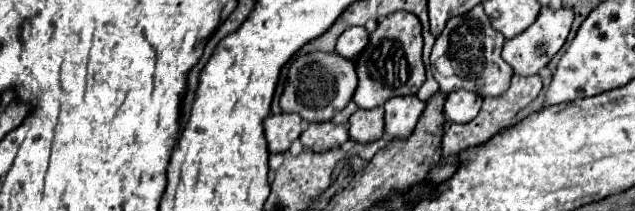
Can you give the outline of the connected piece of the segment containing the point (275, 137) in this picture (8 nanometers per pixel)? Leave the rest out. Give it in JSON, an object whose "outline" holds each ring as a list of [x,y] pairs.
{"outline":[[[279,113],[279,115],[269,115],[263,123],[265,127],[265,137],[269,143],[271,153],[285,153],[295,139],[301,135],[301,117],[295,113]]]}

